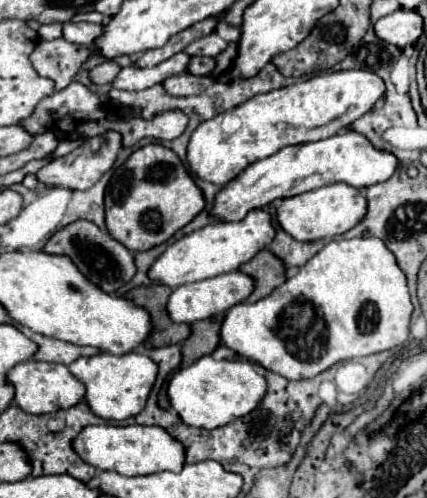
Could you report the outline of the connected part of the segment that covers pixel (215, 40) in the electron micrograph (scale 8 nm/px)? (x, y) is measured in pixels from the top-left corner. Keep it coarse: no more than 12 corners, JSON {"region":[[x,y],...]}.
{"region":[[216,33],[192,41],[184,53],[216,57],[226,49]]}

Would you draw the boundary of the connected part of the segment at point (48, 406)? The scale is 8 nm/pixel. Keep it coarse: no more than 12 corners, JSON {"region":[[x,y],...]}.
{"region":[[24,361],[6,381],[32,415],[68,409],[84,385],[62,363]]}

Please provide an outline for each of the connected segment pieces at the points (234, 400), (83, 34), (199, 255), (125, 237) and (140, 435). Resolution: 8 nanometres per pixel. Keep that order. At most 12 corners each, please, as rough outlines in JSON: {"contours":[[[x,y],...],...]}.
{"contours":[[[200,357],[174,373],[184,425],[214,429],[250,413],[266,379],[246,359]],[[64,23],[62,37],[90,47],[102,33],[100,25]],[[270,215],[214,221],[168,245],[148,277],[170,289],[236,271],[274,239]],[[136,149],[106,187],[106,229],[132,253],[202,209],[178,155]],[[90,425],[80,459],[120,475],[182,469],[162,427]]]}

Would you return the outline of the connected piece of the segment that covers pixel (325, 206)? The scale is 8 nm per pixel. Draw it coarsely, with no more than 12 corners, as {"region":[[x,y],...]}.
{"region":[[334,183],[276,209],[296,241],[336,237],[366,215],[360,189]]}

